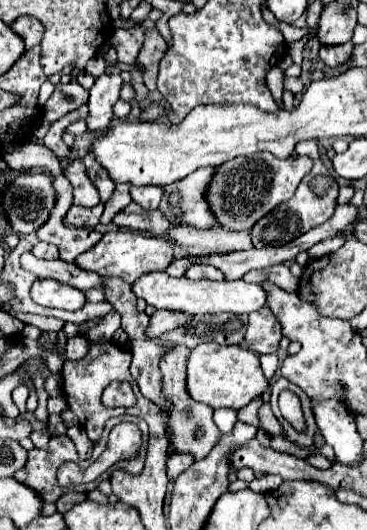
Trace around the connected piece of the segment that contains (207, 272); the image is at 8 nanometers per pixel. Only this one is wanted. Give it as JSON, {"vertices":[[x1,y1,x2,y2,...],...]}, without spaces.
{"vertices":[[193,265,193,267,189,267,185,277,187,279,211,279,211,281,221,281,223,279,221,271,217,271,215,267,209,267,209,265]]}

